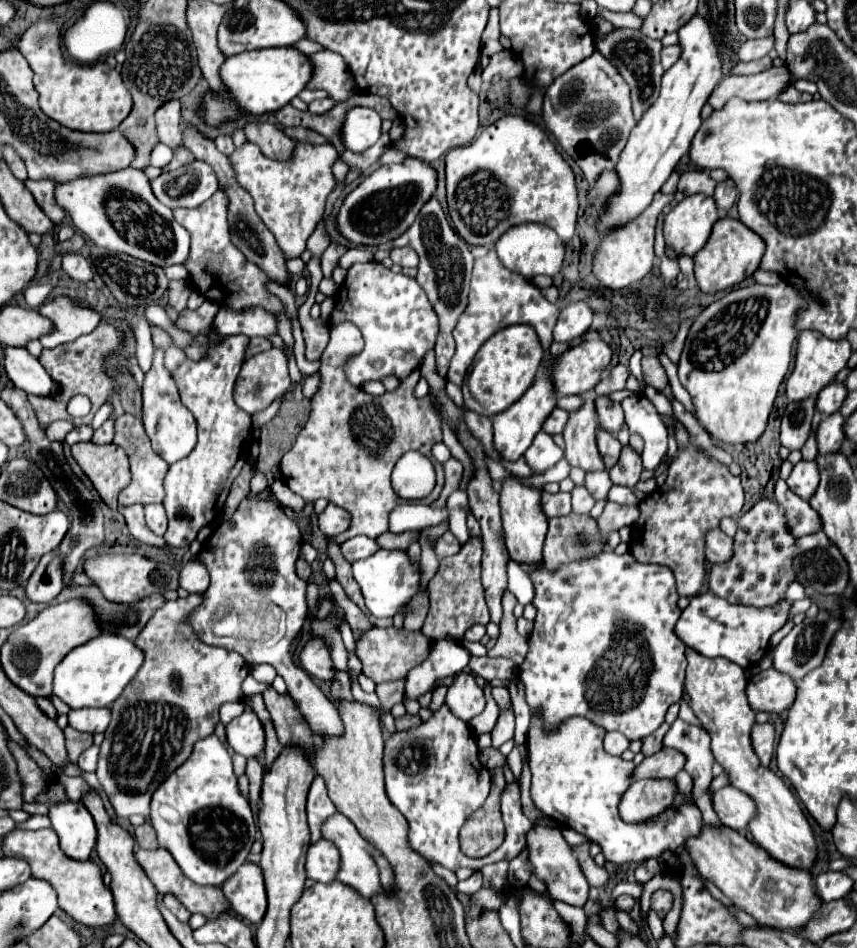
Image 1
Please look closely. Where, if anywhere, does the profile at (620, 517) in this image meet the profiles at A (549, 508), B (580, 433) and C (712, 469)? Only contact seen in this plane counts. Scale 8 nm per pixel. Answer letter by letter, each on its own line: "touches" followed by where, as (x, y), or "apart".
A: apart
B: apart
C: touches (639, 515)

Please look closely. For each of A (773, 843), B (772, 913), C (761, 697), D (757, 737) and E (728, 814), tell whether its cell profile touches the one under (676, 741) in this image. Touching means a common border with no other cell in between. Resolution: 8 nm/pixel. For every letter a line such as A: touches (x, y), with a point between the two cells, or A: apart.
A: touches (710, 743)
B: touches (712, 826)
C: apart
D: apart
E: touches (715, 811)

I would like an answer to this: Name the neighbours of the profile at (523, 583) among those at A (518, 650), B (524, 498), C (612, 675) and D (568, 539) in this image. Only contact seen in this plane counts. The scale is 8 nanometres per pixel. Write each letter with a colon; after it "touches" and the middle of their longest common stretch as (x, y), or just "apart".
A: touches (513, 594)
B: touches (516, 562)
C: touches (533, 588)
D: apart

